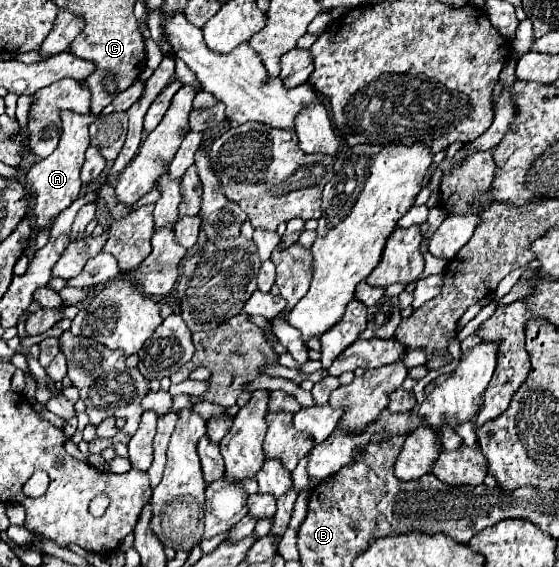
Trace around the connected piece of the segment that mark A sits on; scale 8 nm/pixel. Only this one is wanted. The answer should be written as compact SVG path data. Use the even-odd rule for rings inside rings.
M61 112L61 120L63 120L63 132L61 132L61 140L59 146L55 148L55 152L39 162L35 162L29 170L27 170L27 184L31 190L31 196L35 200L33 204L33 216L35 216L35 228L37 230L45 230L49 228L55 218L59 216L61 210L65 210L77 196L81 190L81 180L79 180L79 170L81 164L85 160L85 150L89 148L89 124L95 120L93 114L75 114L75 112Z

